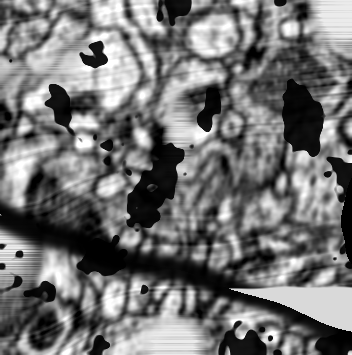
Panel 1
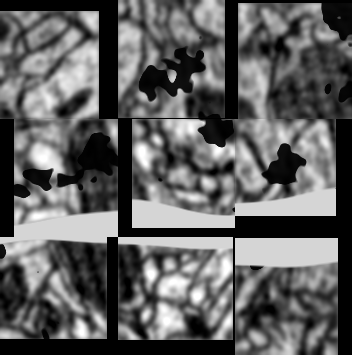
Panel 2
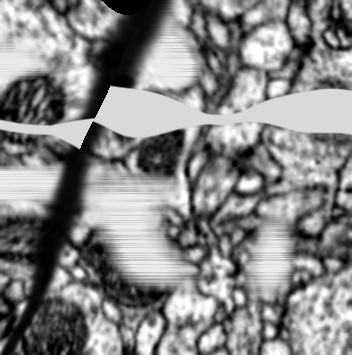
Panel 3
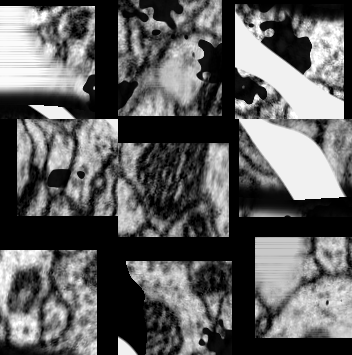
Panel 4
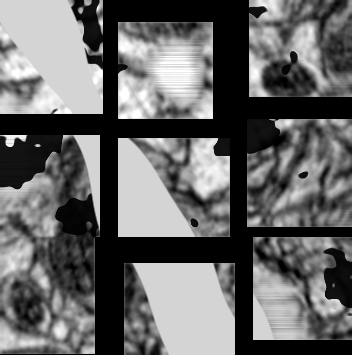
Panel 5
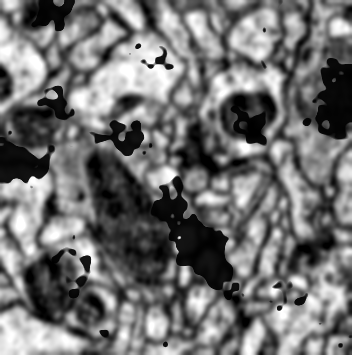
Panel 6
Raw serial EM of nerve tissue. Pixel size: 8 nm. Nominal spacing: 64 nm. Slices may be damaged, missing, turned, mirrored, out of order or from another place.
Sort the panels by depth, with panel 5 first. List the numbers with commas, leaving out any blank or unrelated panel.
5, 2, 6, 1, 4, 3

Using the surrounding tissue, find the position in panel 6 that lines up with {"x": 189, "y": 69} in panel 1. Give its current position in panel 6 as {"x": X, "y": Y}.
{"x": 239, "y": 71}

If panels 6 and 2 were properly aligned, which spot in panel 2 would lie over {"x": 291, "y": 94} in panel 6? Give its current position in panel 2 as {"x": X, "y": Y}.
{"x": 272, "y": 98}

